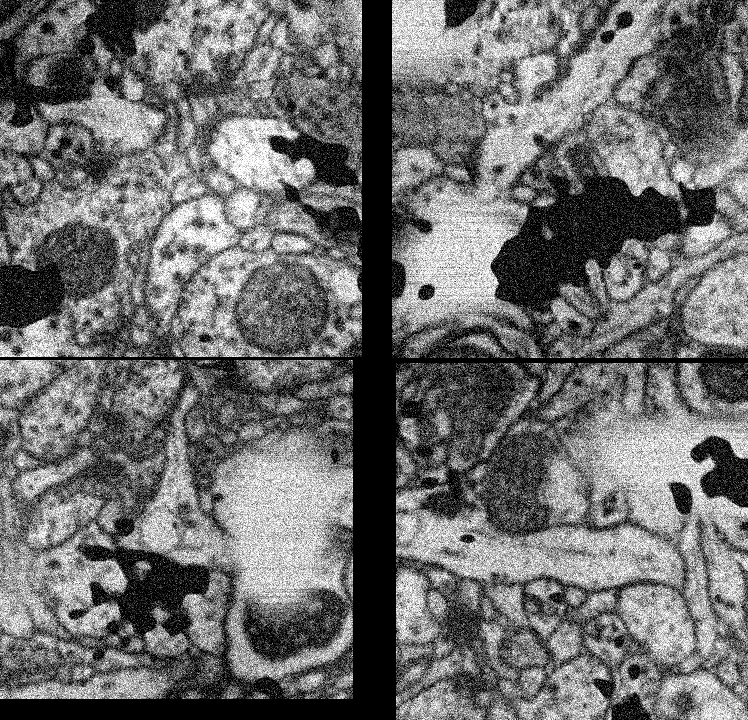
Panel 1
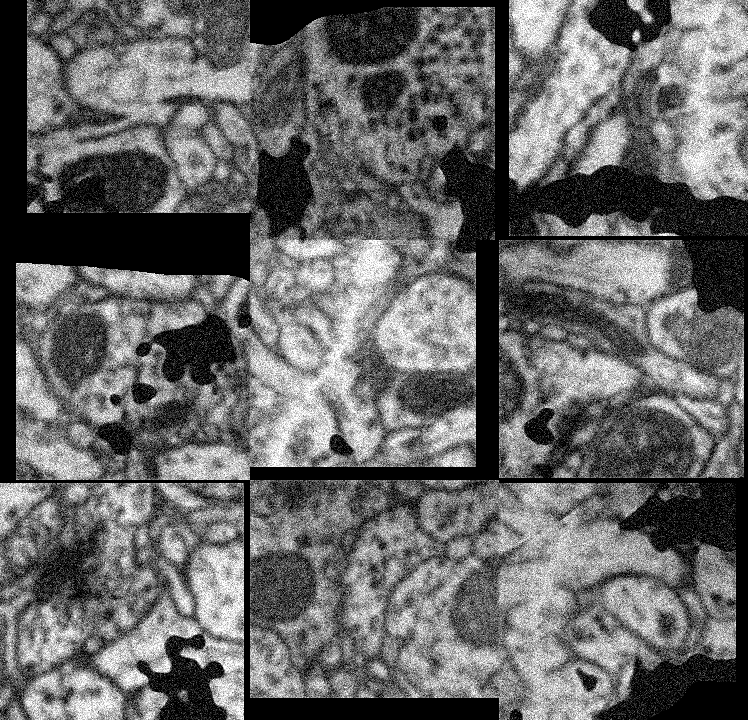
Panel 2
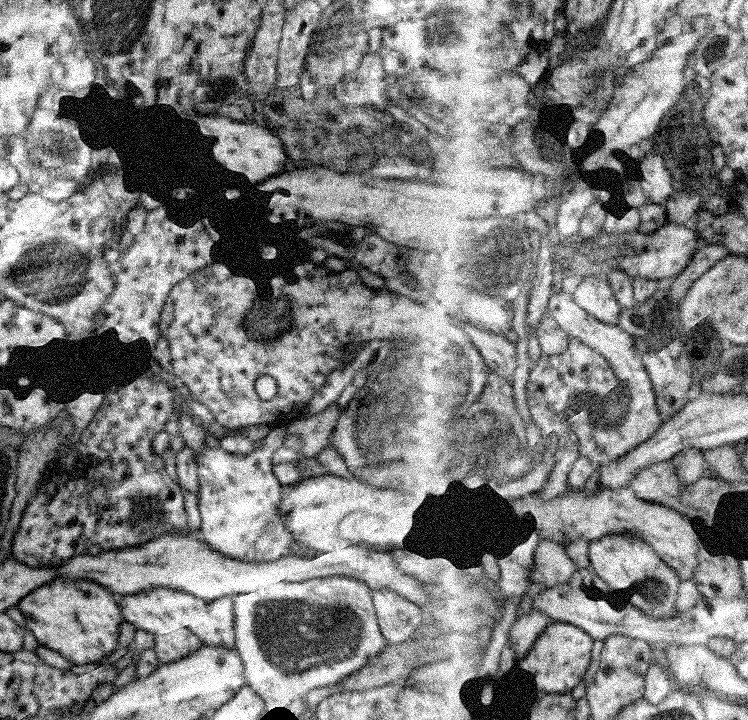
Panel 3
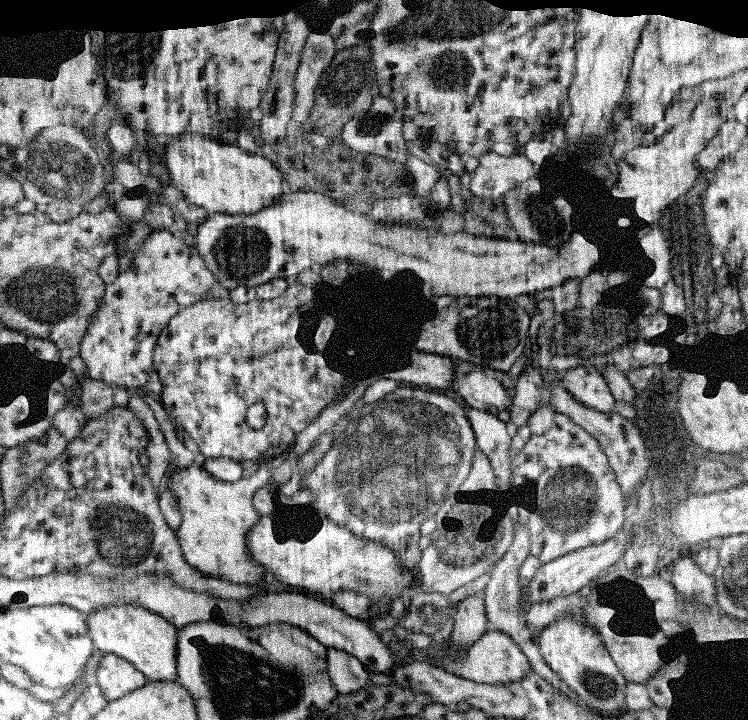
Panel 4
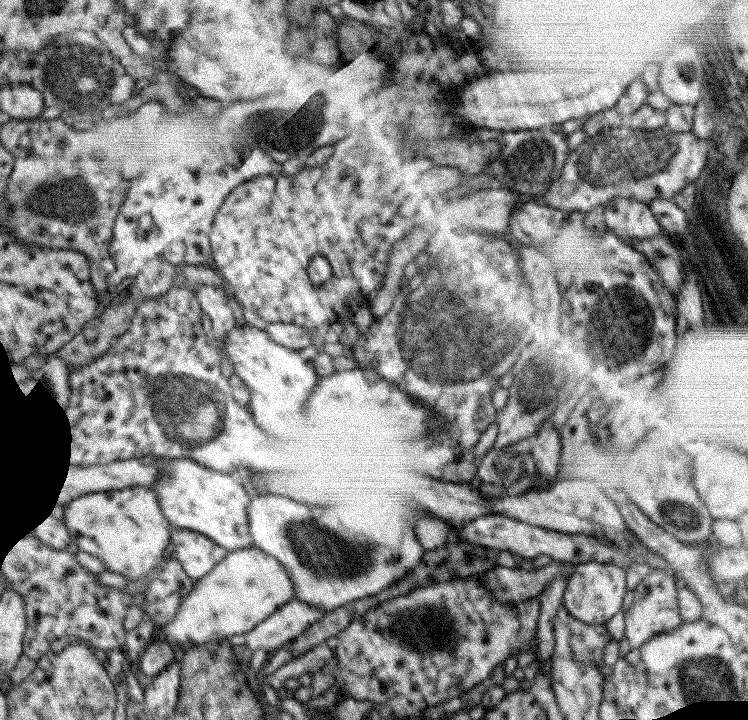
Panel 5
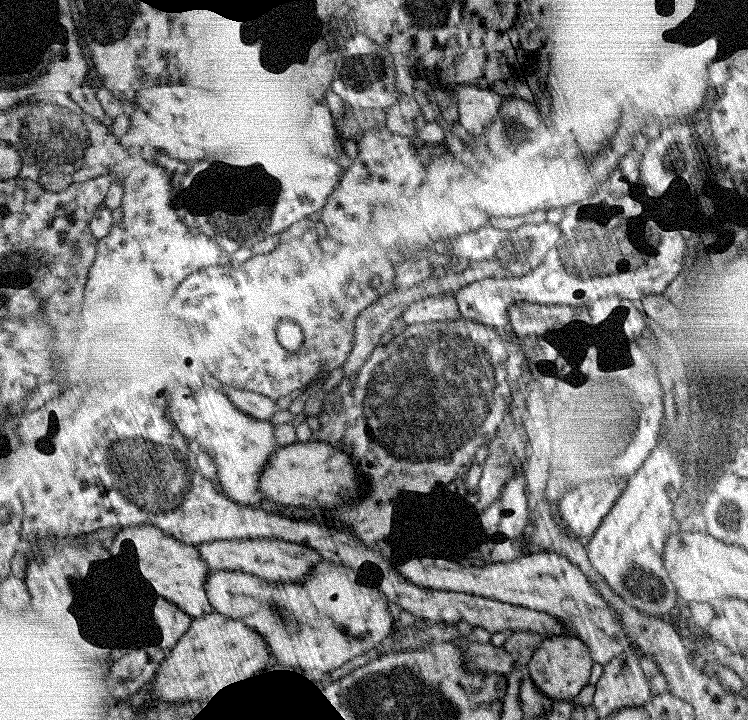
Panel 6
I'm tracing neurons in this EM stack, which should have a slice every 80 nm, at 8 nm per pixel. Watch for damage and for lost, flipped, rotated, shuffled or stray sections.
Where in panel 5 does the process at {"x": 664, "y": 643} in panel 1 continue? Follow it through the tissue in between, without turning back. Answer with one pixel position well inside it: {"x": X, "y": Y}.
{"x": 655, "y": 477}

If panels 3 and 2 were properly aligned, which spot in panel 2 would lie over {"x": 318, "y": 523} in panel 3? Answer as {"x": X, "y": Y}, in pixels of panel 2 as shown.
{"x": 90, "y": 84}

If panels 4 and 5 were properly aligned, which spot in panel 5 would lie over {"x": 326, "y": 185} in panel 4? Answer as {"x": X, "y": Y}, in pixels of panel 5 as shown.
{"x": 329, "y": 54}

